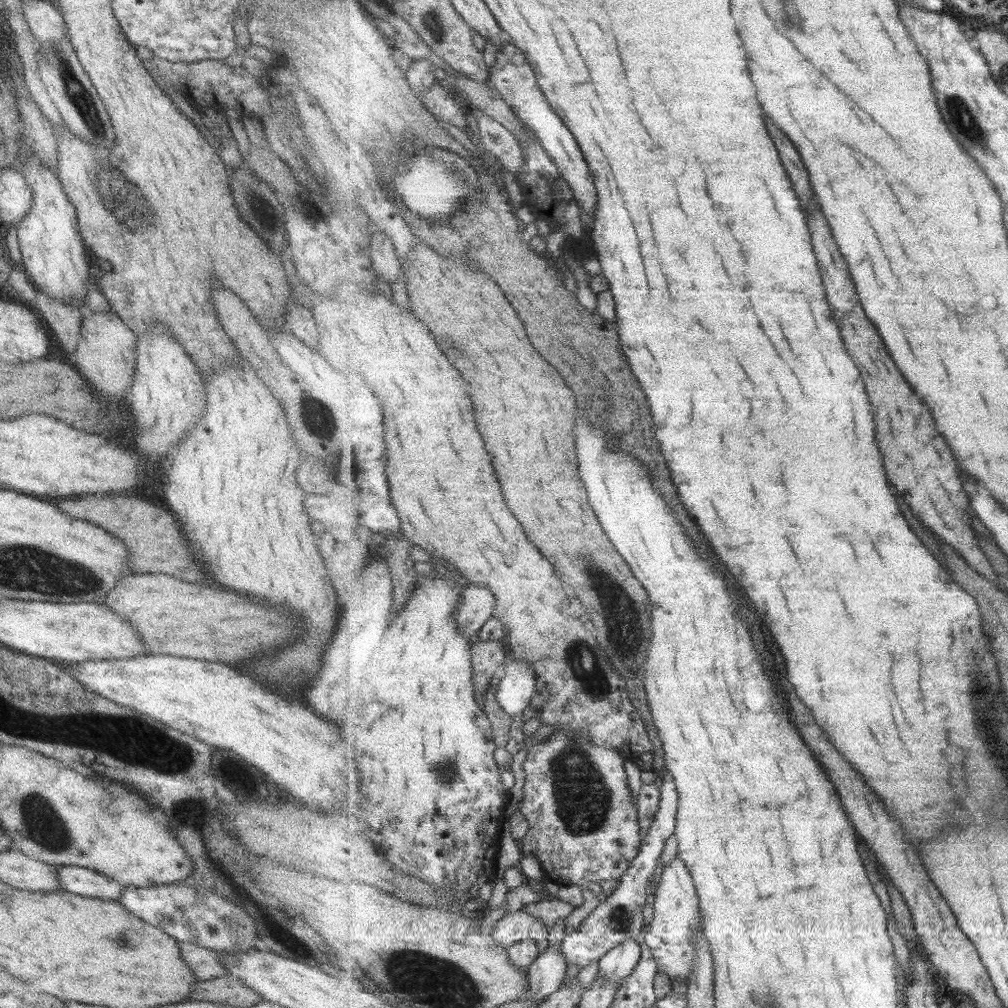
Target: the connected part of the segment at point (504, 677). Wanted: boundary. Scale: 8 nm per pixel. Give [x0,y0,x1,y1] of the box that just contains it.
[496,656,536,719]

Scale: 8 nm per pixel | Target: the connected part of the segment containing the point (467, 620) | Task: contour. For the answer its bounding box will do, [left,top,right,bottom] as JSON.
[456,582,496,638]

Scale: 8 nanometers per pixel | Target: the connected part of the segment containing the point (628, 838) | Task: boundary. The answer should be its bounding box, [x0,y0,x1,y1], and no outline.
[519,733,642,888]

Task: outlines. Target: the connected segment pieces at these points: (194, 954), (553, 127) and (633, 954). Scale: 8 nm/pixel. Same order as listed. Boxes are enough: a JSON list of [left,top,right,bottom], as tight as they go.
[[177,942,225,981],[490,41,599,218],[598,938,642,988]]

